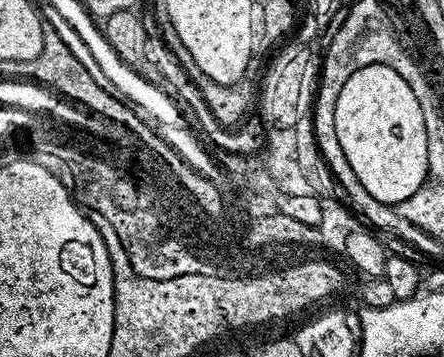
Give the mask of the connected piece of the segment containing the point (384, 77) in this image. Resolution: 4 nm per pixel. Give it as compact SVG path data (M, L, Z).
M368 64L360 66L342 86L338 94L338 102L334 110L334 130L338 130L338 146L342 154L346 154L346 162L350 162L350 172L362 186L366 186L381 206L395 206L410 194L417 192L428 177L428 142L426 122L422 118L422 106L416 97L417 89L406 86L406 78L396 72L392 64Z

